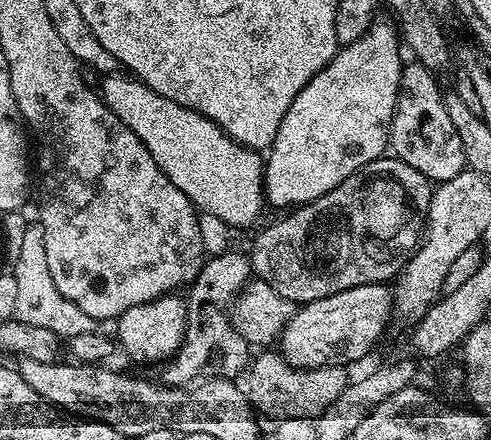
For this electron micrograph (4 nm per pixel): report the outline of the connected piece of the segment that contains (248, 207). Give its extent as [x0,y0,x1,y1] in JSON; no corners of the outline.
[101,71,264,227]

